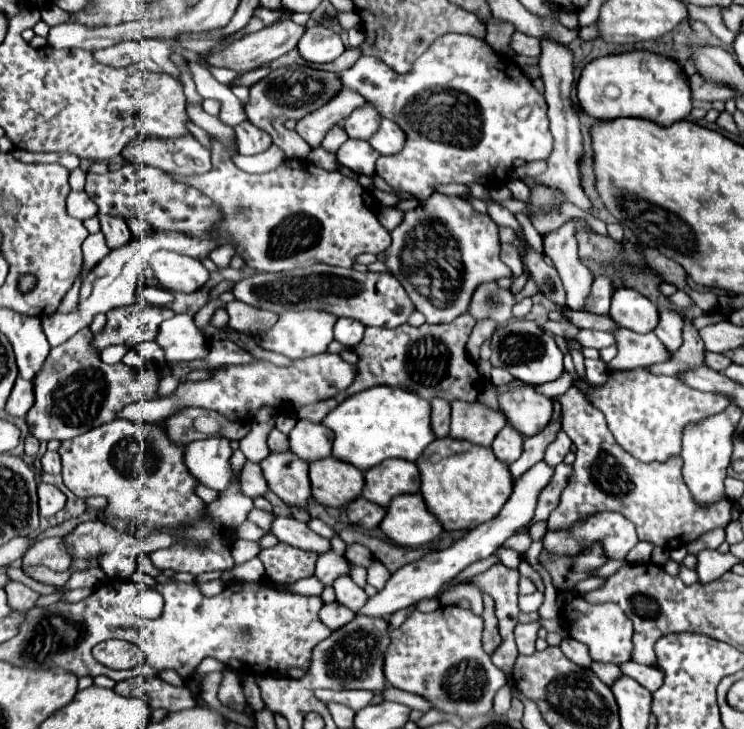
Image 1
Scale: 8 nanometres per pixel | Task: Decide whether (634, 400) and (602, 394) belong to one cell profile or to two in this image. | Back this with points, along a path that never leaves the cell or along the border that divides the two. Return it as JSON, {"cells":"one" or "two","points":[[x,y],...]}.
{"cells":"one","points":[[634,387],[607,390]]}

